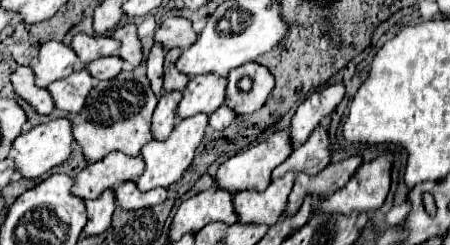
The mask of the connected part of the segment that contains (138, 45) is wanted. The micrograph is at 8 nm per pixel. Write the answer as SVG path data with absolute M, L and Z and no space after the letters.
M130 22L130 24L126 24L122 28L116 28L112 32L112 38L122 42L122 48L118 50L118 56L122 56L134 68L142 62L142 42L140 42L140 38L136 34L136 28L138 26Z

